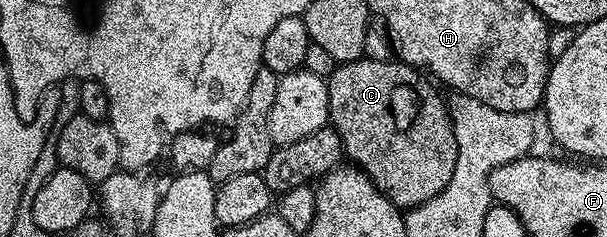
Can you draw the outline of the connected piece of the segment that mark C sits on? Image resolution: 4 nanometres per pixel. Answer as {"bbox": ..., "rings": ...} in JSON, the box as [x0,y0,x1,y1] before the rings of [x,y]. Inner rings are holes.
{"bbox":[326,57,458,209],"rings":[[[367,57],[339,63],[326,84],[330,102],[329,126],[340,137],[345,158],[362,170],[399,209],[418,207],[436,198],[452,181],[458,146],[448,103],[441,99],[409,63]]]}

